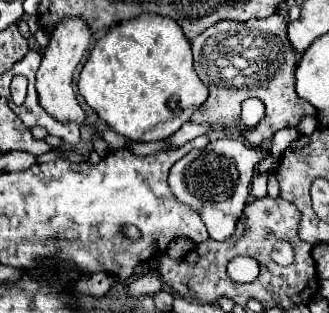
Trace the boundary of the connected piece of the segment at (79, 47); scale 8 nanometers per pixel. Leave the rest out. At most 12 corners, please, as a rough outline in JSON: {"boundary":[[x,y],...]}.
{"boundary":[[64,17],[36,73],[40,105],[60,121],[84,121],[72,75],[92,31]]}

